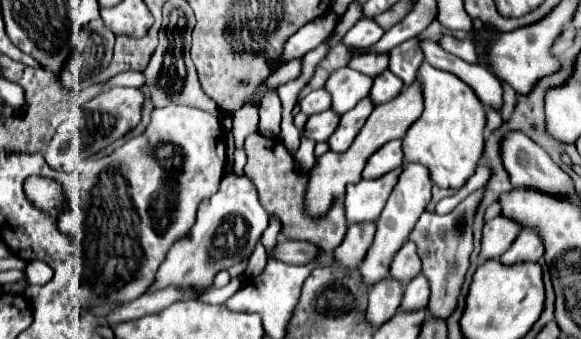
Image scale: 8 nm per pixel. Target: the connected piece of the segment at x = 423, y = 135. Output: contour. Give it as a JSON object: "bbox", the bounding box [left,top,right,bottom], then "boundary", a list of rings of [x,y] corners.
{"bbox":[404,63,486,189],"boundary":[[[422,63],[418,81],[422,83],[424,113],[404,137],[404,159],[428,167],[432,181],[444,189],[460,189],[466,185],[484,155],[486,143],[486,109],[474,91],[454,77],[456,75],[448,75],[446,71],[438,71],[436,67]]]}

